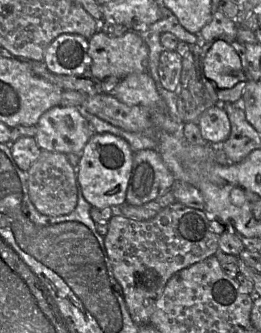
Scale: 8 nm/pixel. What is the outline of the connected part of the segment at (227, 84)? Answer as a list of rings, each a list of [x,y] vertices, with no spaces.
[[[224,40],[211,43],[203,60],[205,76],[218,89],[229,89],[245,80],[239,55]]]

